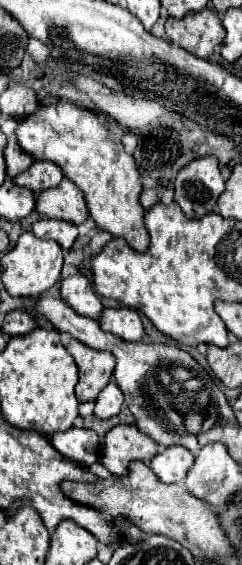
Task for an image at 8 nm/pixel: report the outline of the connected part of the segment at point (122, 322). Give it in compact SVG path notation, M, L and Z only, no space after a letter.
M128 307L104 309L98 321L102 331L120 335L122 339L128 339L128 341L144 339L144 327L142 327L140 315L134 309L128 309Z

